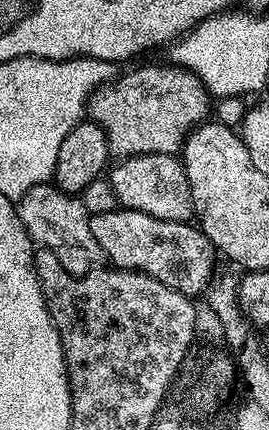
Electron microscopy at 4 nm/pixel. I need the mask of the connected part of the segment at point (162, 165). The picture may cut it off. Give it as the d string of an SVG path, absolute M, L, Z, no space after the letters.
M134 154L131 158L115 161L109 167L108 181L119 207L148 212L148 216L156 216L156 220L190 222L194 218L192 188L188 188L188 176L182 167L181 157L173 154Z

